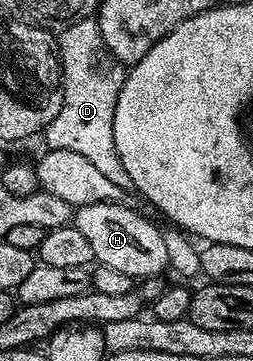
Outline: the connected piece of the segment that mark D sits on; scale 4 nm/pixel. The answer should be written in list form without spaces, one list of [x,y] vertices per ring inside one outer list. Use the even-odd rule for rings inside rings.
[[[86,17],[66,26],[60,33],[63,34],[58,34],[57,52],[63,87],[63,106],[46,127],[46,148],[77,151],[77,155],[89,159],[89,163],[99,168],[112,183],[117,183],[117,187],[130,190],[131,180],[113,143],[113,115],[123,86],[124,70],[114,64],[103,65],[105,50],[98,20]]]

